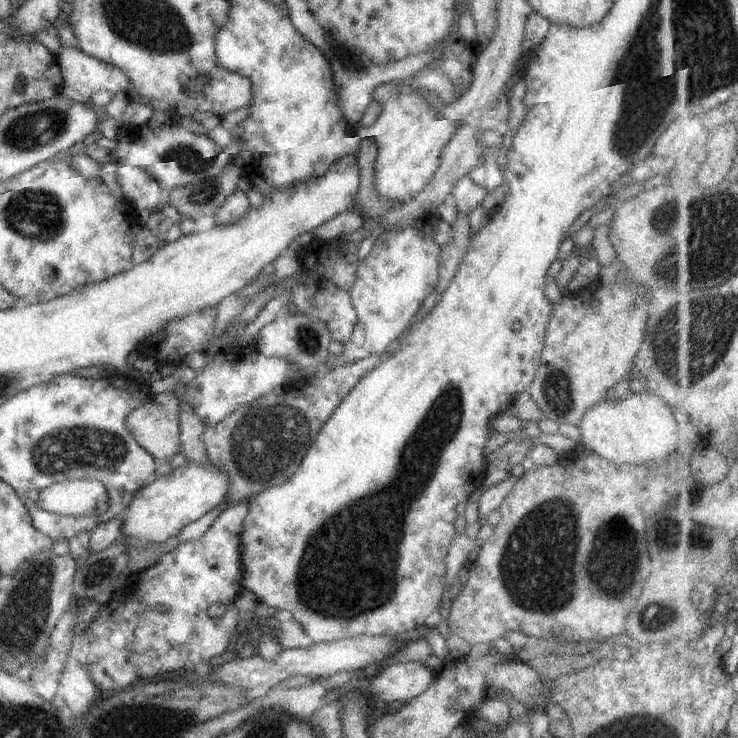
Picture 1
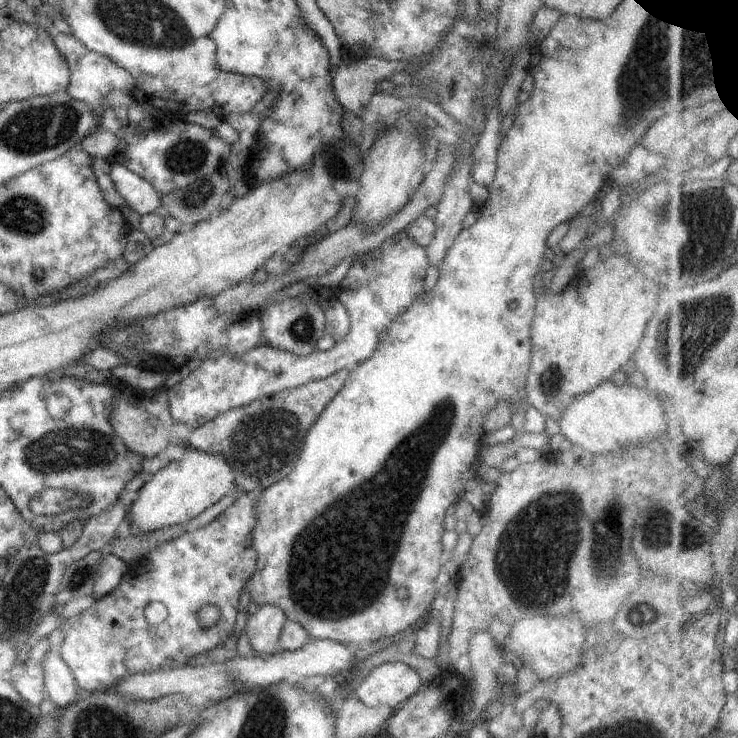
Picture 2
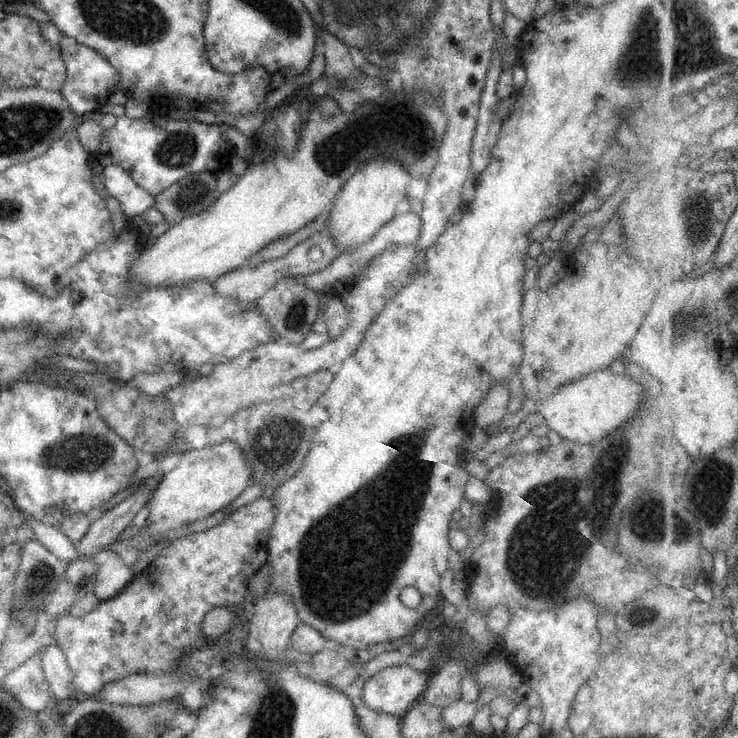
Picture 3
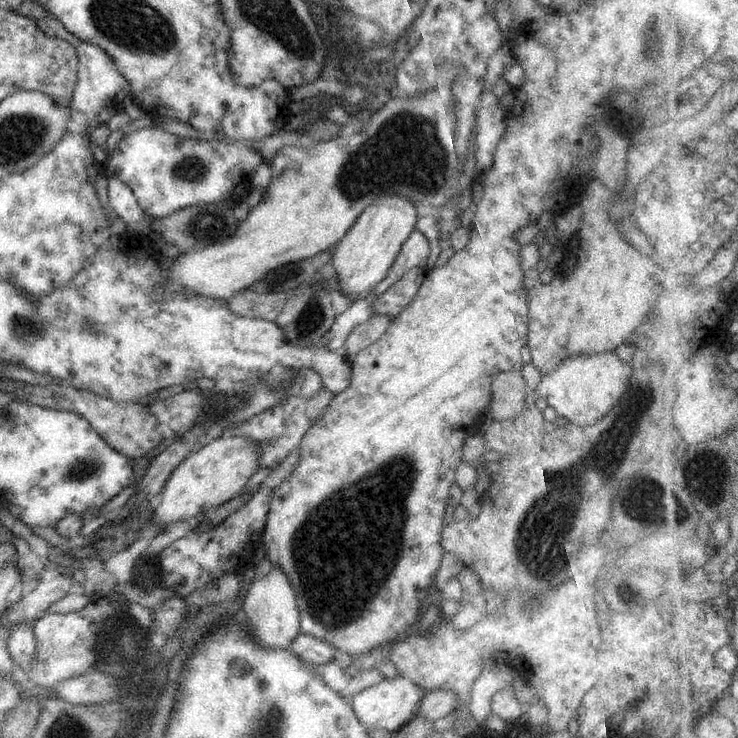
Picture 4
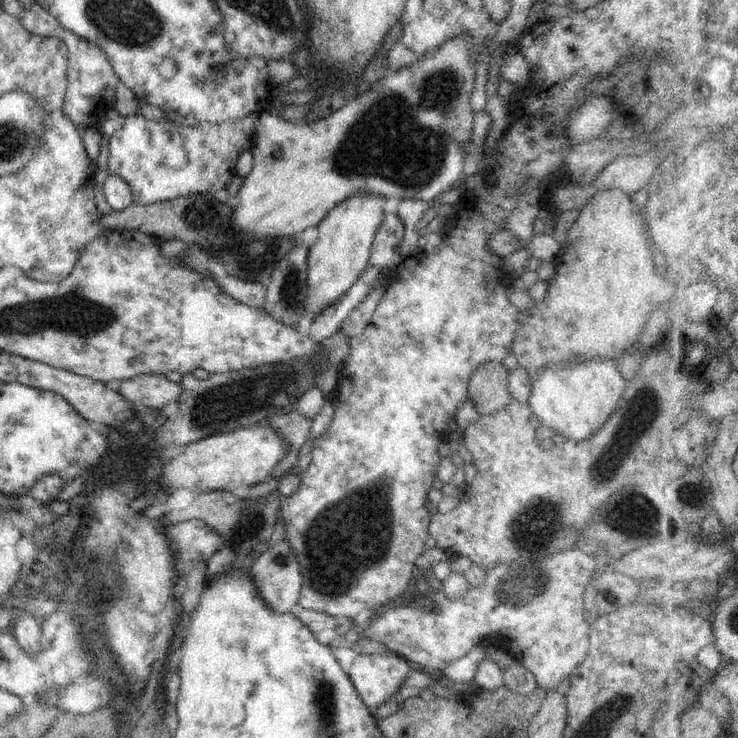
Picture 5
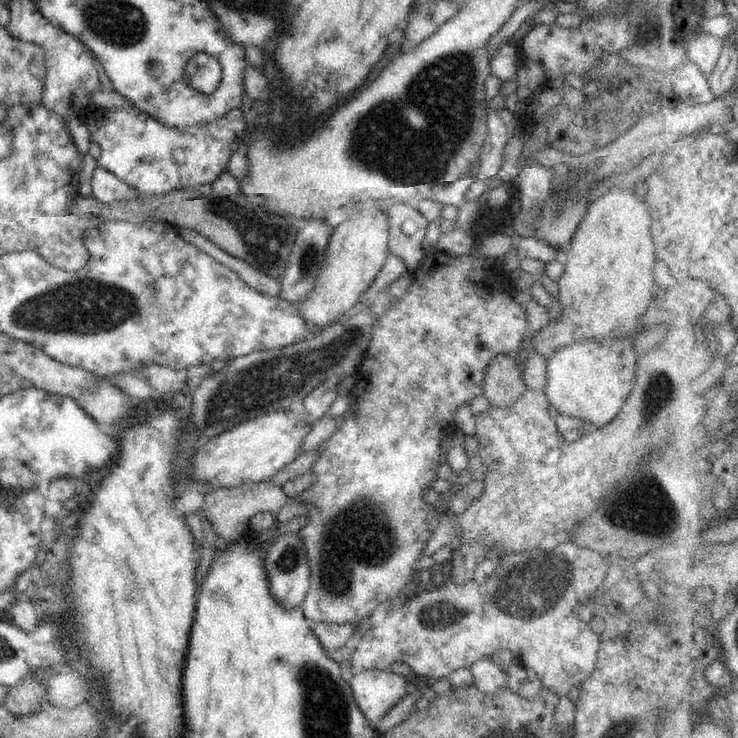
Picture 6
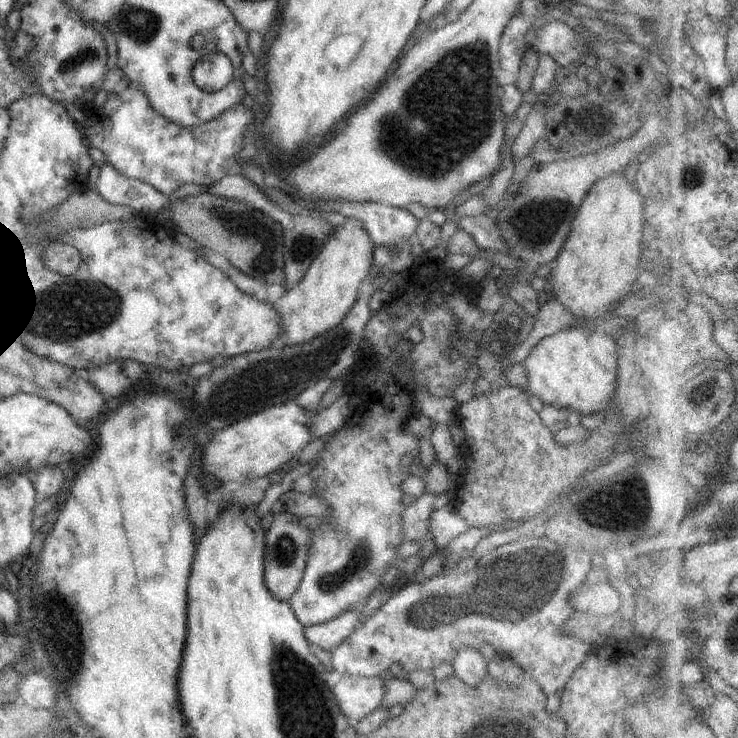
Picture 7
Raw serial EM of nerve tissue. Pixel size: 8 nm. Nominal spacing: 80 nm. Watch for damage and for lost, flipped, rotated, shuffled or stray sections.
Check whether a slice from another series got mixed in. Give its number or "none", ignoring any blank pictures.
none

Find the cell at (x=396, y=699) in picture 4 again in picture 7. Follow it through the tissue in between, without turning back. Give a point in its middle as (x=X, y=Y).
(x=357, y=696)

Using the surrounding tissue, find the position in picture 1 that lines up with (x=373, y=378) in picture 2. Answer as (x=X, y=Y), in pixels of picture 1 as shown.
(x=381, y=376)

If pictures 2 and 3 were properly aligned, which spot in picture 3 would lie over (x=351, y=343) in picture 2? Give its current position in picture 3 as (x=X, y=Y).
(x=343, y=339)

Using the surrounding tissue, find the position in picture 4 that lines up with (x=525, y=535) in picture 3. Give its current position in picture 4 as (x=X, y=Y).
(x=523, y=533)

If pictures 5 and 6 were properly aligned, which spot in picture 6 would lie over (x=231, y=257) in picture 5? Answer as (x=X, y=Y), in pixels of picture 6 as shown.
(x=249, y=244)

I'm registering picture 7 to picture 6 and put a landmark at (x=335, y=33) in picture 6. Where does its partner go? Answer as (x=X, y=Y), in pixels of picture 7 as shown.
(x=345, y=31)

